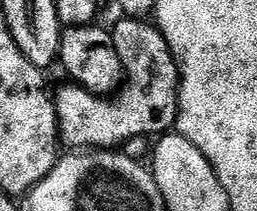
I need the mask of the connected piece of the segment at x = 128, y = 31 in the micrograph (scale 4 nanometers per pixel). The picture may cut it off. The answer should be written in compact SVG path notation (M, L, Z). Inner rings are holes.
M121 19L112 26L114 46L120 55L124 80L118 90L116 99L109 96L97 97L80 85L66 83L59 93L53 94L56 115L58 116L58 131L63 142L66 141L78 151L87 149L117 150L125 141L134 141L137 137L146 137L149 133L162 135L175 128L178 120L178 64L174 61L172 51L158 29L157 24L146 19Z

